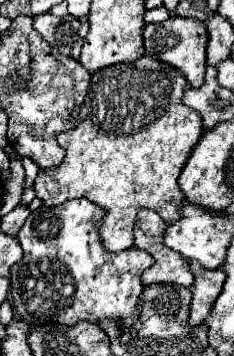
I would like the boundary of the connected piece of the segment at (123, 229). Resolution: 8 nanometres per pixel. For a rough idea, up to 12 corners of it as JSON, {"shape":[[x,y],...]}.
{"shape":[[149,55],[91,77],[63,163],[37,197],[107,211],[107,251],[139,209],[181,219],[203,135],[183,73]]}

